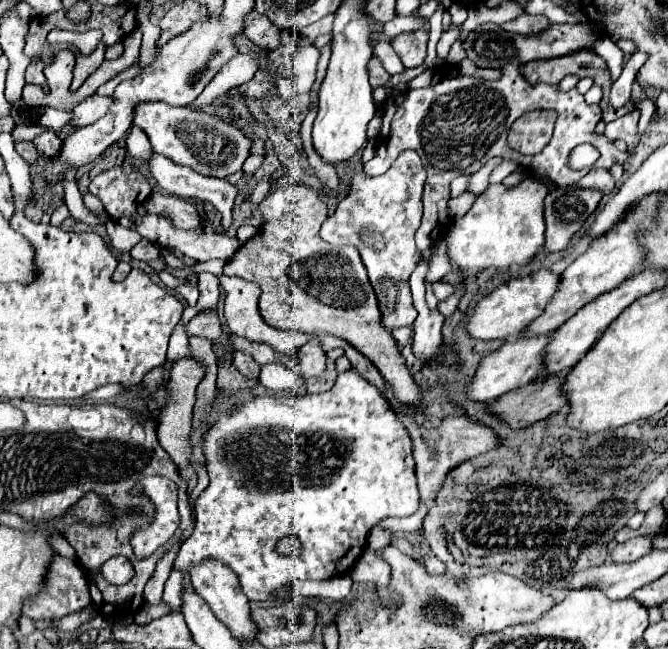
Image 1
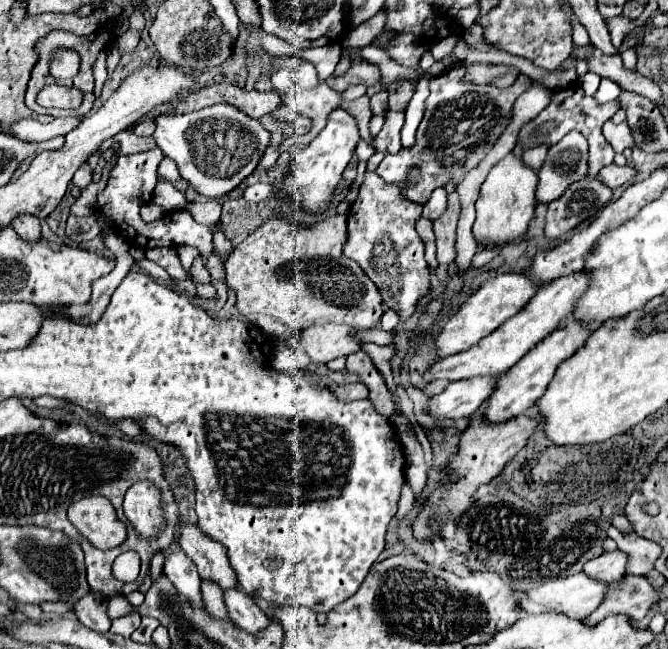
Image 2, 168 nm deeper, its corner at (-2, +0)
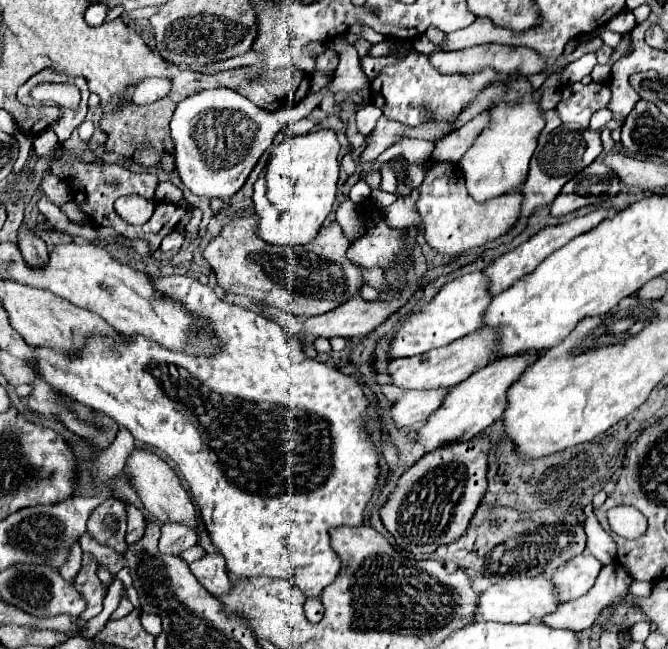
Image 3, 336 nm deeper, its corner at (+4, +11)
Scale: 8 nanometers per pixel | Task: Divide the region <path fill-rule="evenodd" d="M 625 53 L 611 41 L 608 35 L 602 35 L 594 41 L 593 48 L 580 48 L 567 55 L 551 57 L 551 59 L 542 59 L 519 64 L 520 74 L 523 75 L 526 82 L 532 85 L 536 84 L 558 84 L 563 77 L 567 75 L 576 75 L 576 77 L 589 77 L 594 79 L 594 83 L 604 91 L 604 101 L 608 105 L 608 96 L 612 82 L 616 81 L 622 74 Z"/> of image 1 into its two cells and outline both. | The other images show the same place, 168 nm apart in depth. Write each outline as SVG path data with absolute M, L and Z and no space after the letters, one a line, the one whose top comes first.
M602 34L594 41L593 49L606 60L606 65L608 65L609 68L608 70L611 72L611 82L616 81L623 71L625 53L614 41L611 41L608 35Z
M580 48L567 55L551 57L519 64L520 74L526 82L536 84L558 84L567 75L589 77L604 91L604 101L608 105L608 96L612 86L610 70L604 60L593 48Z

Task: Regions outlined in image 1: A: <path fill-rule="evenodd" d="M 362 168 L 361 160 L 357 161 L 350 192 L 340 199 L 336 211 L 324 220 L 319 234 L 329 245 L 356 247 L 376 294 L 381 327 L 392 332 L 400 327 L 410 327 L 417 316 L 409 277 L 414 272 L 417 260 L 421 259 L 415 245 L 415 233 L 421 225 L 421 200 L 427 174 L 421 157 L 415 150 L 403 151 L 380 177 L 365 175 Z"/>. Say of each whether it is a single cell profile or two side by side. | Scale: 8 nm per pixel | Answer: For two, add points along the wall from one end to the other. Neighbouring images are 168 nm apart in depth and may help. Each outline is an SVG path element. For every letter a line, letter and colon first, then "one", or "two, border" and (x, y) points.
A: one

